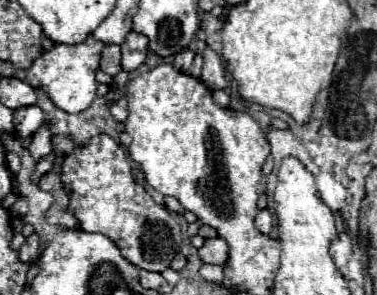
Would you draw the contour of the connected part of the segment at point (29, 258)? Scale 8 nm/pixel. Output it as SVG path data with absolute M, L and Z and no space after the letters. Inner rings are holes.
M31 234L25 240L25 244L19 248L17 254L19 254L19 260L21 262L33 262L37 258L37 254L39 254L39 236L37 234Z

